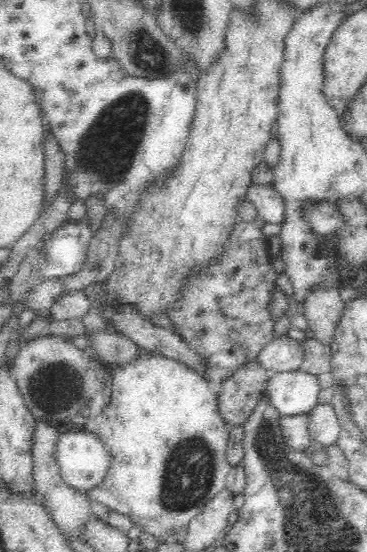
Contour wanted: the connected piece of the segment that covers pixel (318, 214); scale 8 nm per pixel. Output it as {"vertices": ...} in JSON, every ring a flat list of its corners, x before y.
{"vertices":[[311,200,300,206,300,215,307,227,316,235,329,235,343,226,343,219,333,203,327,200]]}

